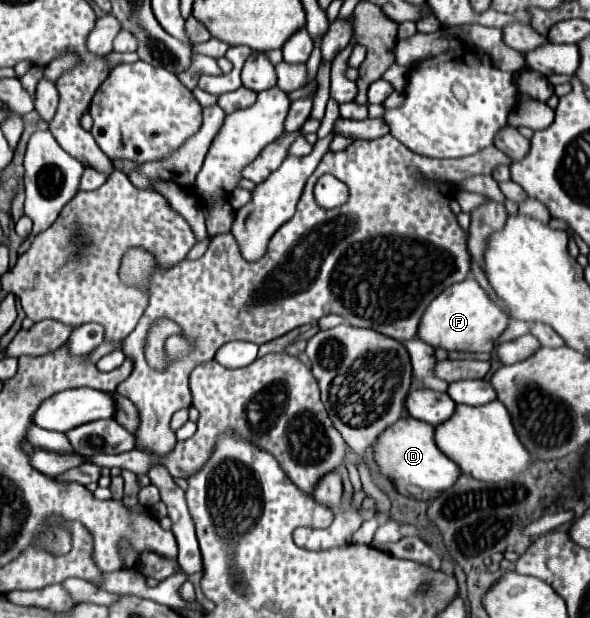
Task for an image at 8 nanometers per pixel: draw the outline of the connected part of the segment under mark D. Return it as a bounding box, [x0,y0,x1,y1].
[373,418,461,500]

